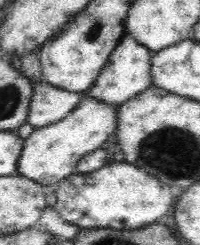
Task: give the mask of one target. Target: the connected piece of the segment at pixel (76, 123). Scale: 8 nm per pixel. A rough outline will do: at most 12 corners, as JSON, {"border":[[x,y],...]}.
{"border":[[84,94],[24,139],[16,173],[69,177],[115,133],[118,105]]}

